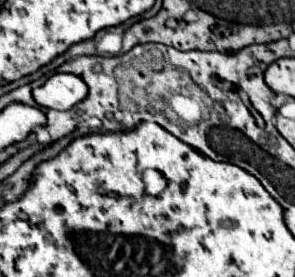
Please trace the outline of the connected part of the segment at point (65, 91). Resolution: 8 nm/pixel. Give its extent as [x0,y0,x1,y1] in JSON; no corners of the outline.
[33,73,89,111]

